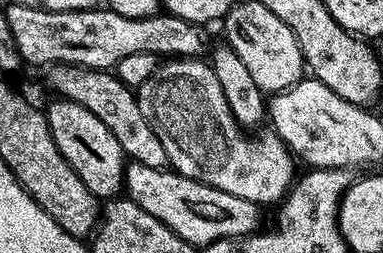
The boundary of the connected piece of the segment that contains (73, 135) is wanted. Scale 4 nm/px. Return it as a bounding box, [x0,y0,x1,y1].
[44,99,124,198]

